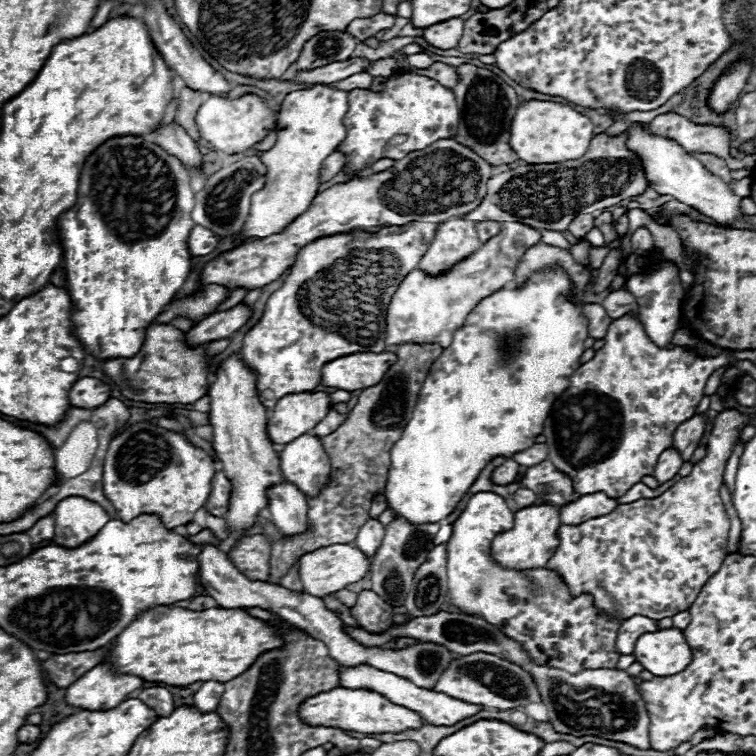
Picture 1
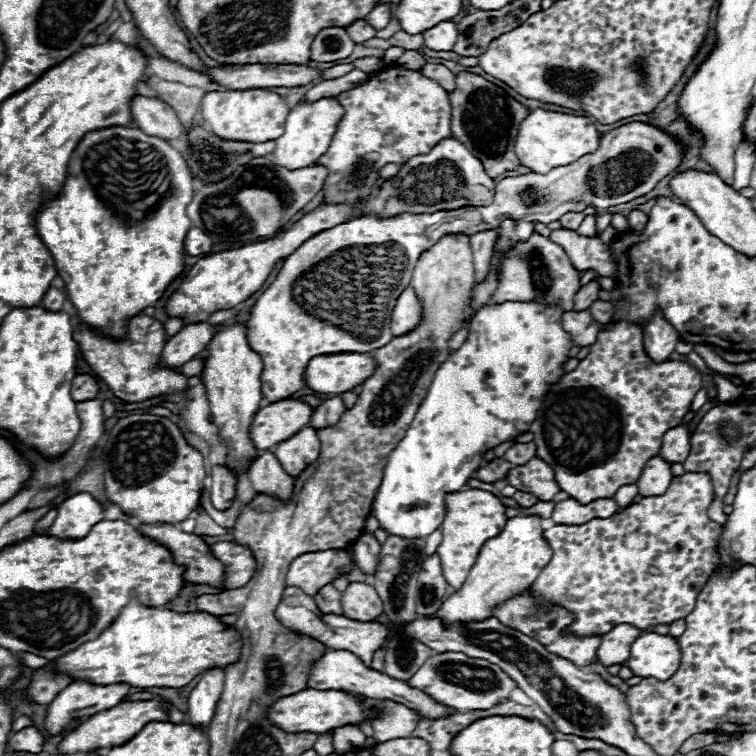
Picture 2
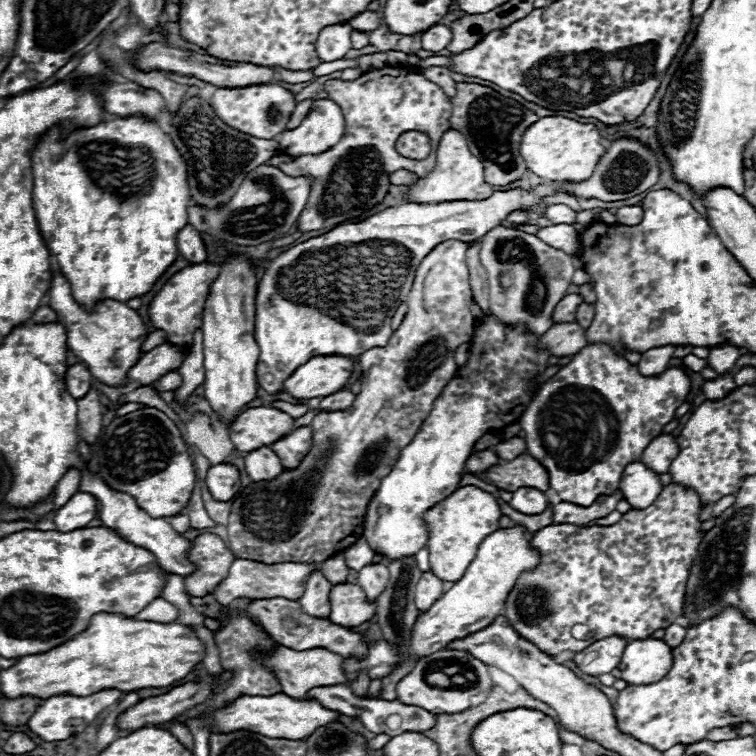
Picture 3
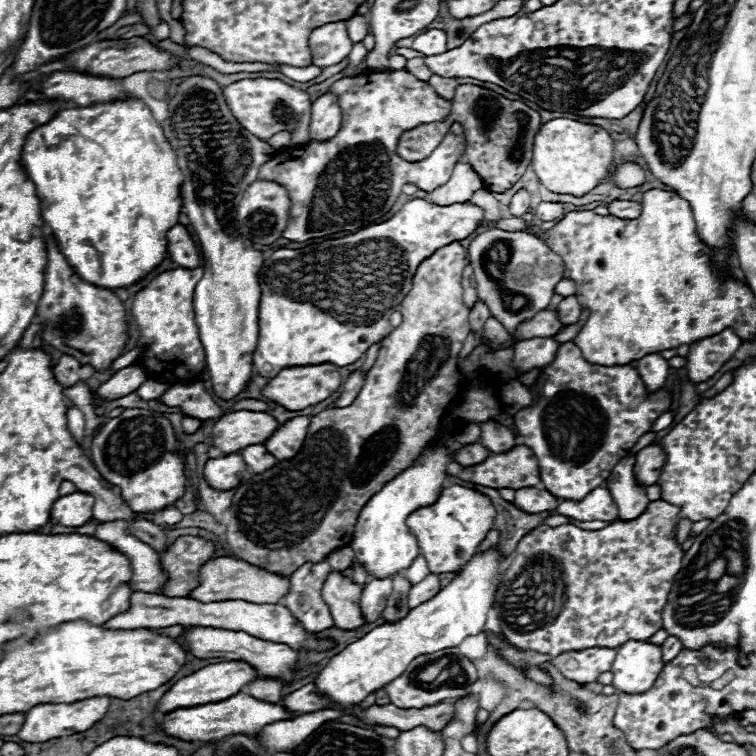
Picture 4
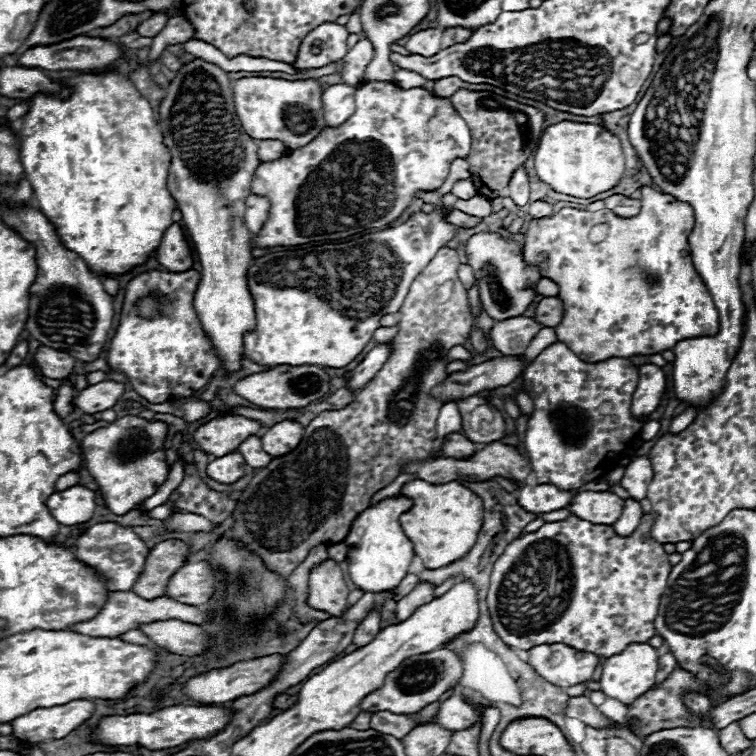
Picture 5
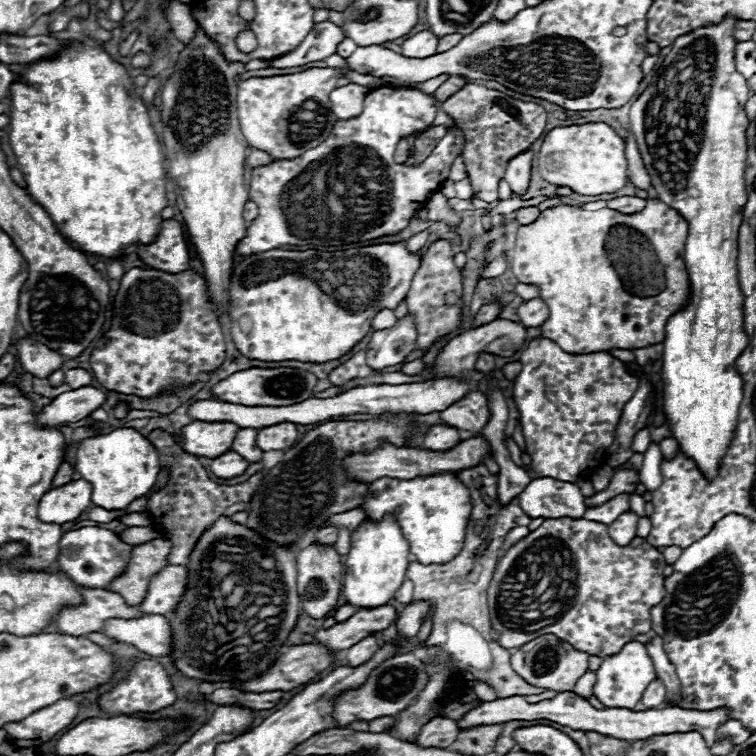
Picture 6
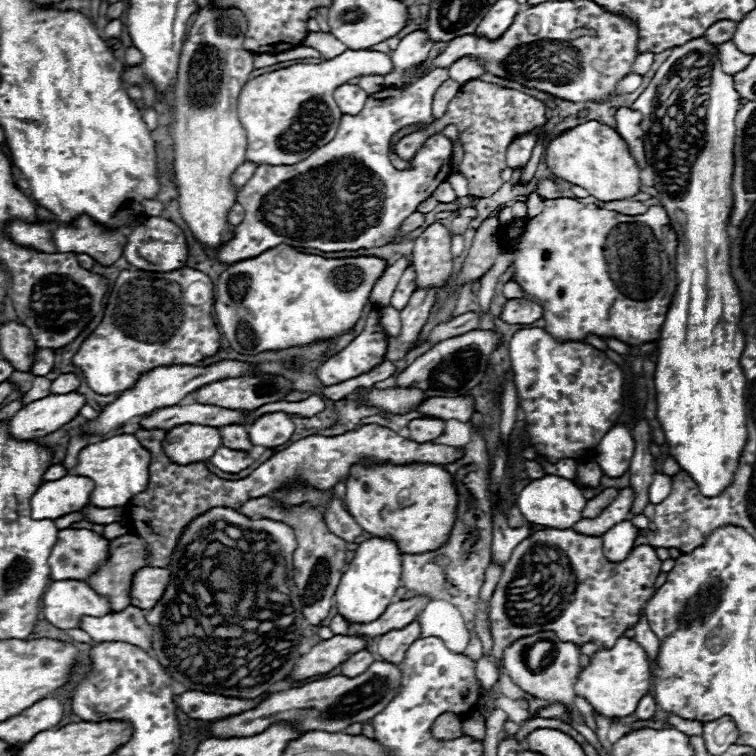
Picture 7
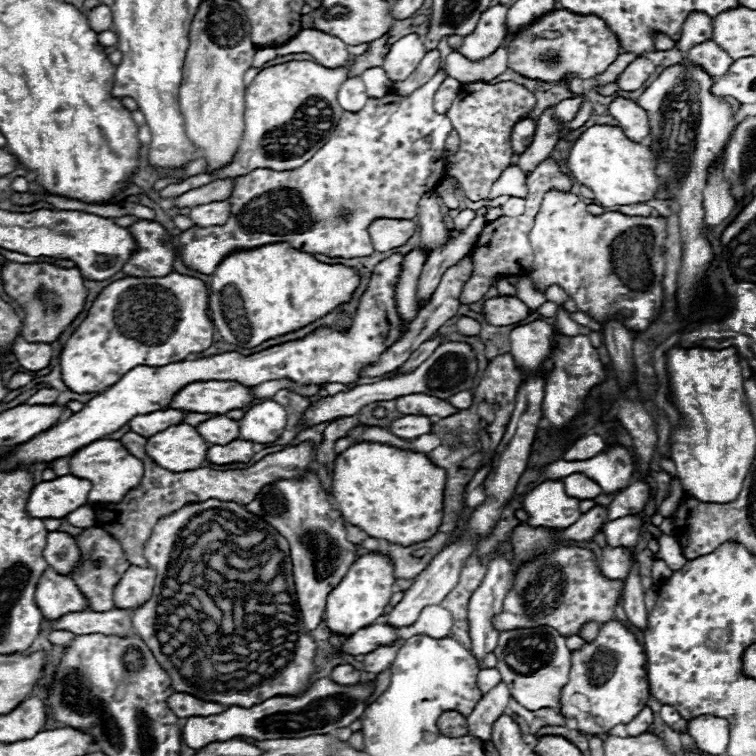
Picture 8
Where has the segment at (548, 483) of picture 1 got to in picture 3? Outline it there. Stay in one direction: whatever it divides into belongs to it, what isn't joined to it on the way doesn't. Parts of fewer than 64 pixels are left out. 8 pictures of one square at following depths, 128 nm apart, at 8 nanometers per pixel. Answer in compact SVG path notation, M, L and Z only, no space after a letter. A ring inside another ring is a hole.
M520 454L520 458L514 458L512 462L500 462L478 474L478 478L492 480L498 488L508 492L514 492L522 486L538 488L542 492L548 490L548 472L530 454Z

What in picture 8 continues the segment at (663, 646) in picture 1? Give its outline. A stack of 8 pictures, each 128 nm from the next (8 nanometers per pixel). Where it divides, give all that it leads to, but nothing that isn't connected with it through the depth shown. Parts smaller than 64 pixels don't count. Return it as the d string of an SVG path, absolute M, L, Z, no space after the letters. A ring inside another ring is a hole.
M618 620L600 626L598 636L580 650L572 650L568 682L560 690L560 714L576 720L578 732L588 736L608 734L618 724L628 724L644 708L648 696L646 654L634 632Z

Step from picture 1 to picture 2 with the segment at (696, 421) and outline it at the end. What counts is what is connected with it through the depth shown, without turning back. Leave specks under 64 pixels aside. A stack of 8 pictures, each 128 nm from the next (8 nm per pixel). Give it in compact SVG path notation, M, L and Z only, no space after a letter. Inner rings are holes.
M676 426L664 434L664 442L660 448L660 458L664 458L668 464L684 462L690 452L690 432L686 426Z

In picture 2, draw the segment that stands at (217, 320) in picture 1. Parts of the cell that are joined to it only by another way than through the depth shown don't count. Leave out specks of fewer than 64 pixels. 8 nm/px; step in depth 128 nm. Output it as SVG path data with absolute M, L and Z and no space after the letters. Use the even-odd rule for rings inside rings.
M200 322L200 324L190 324L186 328L182 328L176 336L172 336L160 356L160 368L168 366L168 368L180 368L182 364L186 364L188 360L192 360L194 356L198 356L206 344L210 342L214 334L214 328Z

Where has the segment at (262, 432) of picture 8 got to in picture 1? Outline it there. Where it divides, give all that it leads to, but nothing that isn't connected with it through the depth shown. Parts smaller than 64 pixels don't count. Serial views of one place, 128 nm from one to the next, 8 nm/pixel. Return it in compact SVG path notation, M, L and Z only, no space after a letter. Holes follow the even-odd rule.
M302 434L280 450L280 470L286 480L296 484L304 494L314 496L330 474L330 460L320 438Z

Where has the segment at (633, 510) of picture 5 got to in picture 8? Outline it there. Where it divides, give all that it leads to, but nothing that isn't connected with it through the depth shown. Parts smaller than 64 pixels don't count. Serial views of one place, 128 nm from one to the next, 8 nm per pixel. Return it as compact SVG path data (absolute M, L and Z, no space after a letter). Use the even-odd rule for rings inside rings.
M604 548L602 550L602 564L600 570L606 578L612 580L626 580L630 572L630 554L622 548Z

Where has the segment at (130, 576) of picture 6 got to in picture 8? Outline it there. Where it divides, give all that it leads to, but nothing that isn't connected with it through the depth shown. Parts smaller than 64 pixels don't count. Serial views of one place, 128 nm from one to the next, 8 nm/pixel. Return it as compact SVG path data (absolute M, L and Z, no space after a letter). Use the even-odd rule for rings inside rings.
M84 528L82 534L74 536L76 544L80 546L80 562L74 568L74 572L70 574L70 578L76 582L78 590L84 594L84 598L88 600L88 608L90 610L112 610L114 602L112 602L112 592L116 582L122 578L122 574L130 568L130 562L126 560L126 554L122 552L120 544L102 528Z

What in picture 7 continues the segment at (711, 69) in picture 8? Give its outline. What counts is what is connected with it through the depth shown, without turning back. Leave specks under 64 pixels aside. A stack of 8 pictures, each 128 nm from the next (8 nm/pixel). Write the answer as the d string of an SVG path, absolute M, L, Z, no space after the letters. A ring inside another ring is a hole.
M722 42L722 44L716 46L716 50L718 50L718 56L720 56L722 70L726 74L736 74L736 72L744 70L748 66L748 62L752 60L752 56L742 54L732 42Z

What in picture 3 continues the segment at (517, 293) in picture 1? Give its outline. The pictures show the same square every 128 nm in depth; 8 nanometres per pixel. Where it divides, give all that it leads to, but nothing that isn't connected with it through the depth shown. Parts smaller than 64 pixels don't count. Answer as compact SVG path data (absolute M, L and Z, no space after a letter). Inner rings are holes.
M486 316L484 324L472 336L468 364L460 368L456 376L450 380L450 384L444 388L440 398L434 402L430 416L424 420L420 432L400 452L400 458L394 464L392 472L382 478L380 490L376 490L376 494L372 496L372 502L368 504L368 510L364 516L364 538L376 554L382 554L386 560L396 560L396 558L414 556L420 548L426 546L428 530L422 522L422 514L458 488L464 462L472 454L474 442L490 430L498 430L508 424L514 424L522 416L524 408L530 404L534 390L538 388L538 384L534 384L532 378L544 372L550 358L550 354L546 352L542 352L540 356L528 356L528 350L534 350L534 342L538 338L540 336L526 334L522 328L510 328L494 316Z

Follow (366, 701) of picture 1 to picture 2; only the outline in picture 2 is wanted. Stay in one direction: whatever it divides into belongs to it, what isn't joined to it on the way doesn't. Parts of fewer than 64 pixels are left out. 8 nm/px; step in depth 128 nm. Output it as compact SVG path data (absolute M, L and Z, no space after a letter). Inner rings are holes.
M302 690L292 696L278 698L268 708L268 720L272 726L280 726L280 730L288 730L288 734L298 732L314 732L322 734L344 724L360 724L370 716L370 708L364 708L354 696L340 690Z

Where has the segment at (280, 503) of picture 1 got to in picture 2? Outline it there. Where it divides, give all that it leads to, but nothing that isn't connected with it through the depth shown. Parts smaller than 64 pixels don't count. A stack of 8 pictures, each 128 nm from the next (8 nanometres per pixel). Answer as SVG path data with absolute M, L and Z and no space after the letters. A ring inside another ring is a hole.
M264 452L256 460L252 460L248 466L248 474L258 492L274 494L282 500L290 498L294 478L284 472L284 468L272 452Z

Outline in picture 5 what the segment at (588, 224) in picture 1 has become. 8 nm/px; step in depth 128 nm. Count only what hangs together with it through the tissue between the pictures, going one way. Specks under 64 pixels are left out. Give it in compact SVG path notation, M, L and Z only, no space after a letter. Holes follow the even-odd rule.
M530 202L528 206L528 216L530 218L544 218L544 216L550 216L552 214L552 204L546 204L546 202Z

